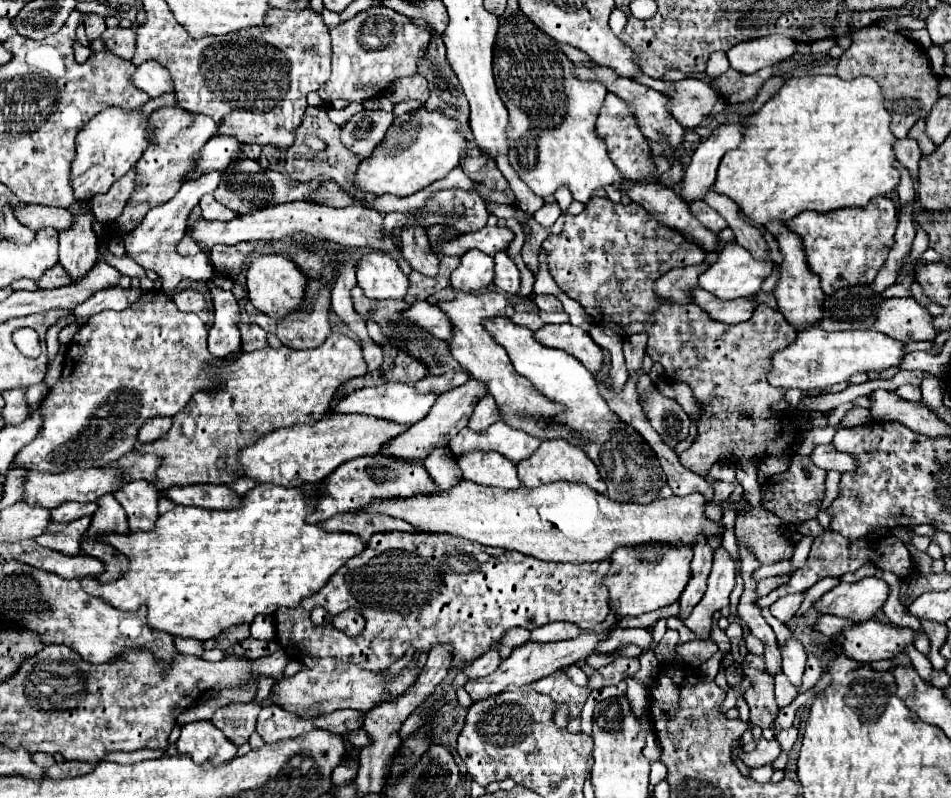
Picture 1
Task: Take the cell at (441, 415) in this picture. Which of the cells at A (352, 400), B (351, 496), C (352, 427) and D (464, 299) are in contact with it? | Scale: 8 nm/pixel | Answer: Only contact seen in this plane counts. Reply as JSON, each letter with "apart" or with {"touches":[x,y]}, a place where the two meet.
{"A":{"touches":[426,414]},"B":{"touches":[400,458]},"C":{"touches":[392,438]},"D":{"touches":[481,381]}}

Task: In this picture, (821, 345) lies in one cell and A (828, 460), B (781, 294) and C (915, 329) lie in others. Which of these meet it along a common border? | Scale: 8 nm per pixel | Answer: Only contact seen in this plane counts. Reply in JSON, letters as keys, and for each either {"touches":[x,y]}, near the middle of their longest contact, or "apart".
{"A":"apart","B":{"touches":[808,327]},"C":{"touches":[887,335]}}

